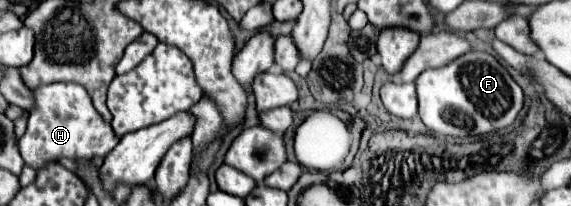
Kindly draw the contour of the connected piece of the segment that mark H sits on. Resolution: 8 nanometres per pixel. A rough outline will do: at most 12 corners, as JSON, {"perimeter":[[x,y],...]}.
{"perimeter":[[73,82],[41,84],[27,166],[105,158],[121,138]]}

